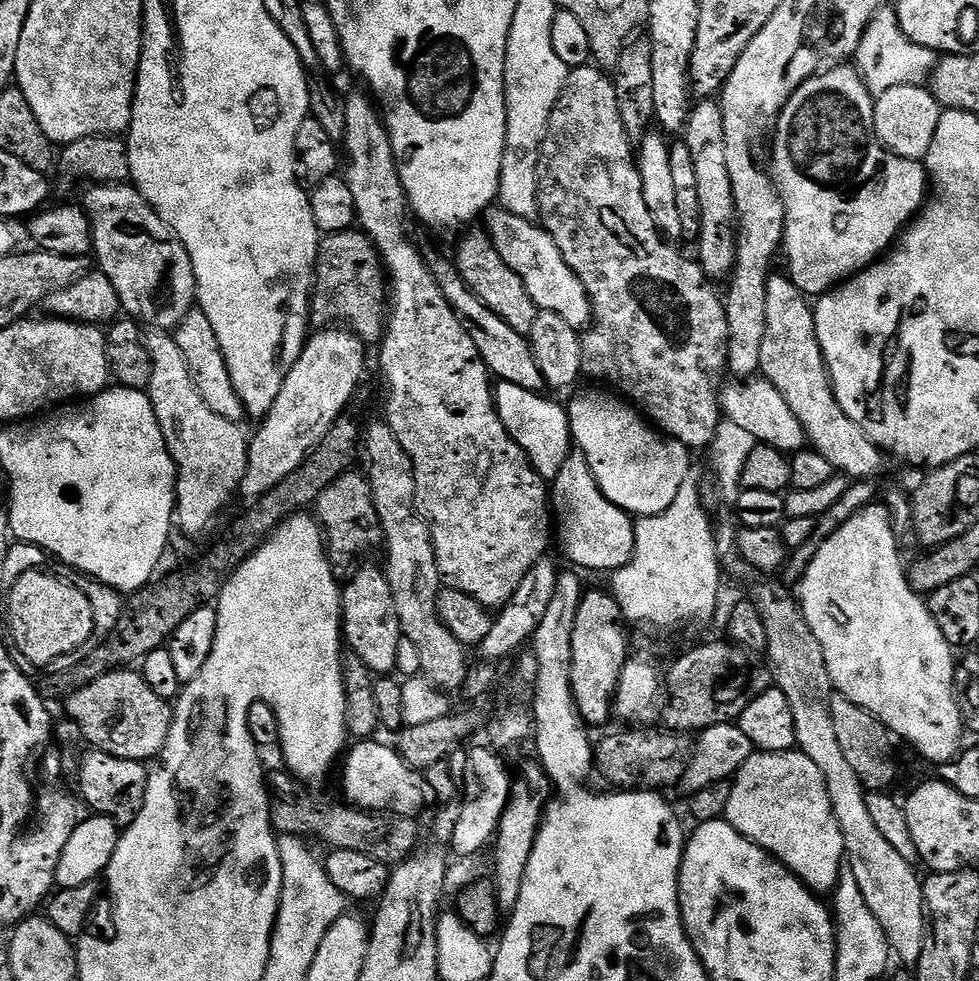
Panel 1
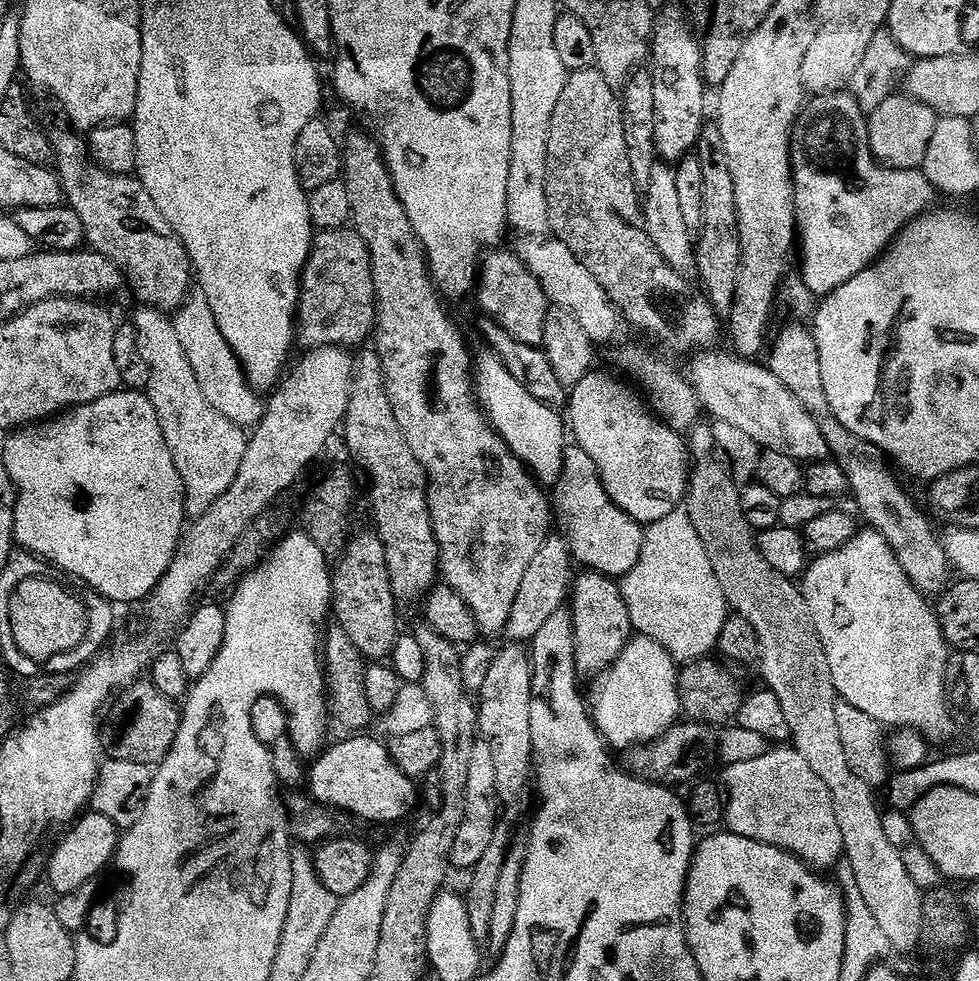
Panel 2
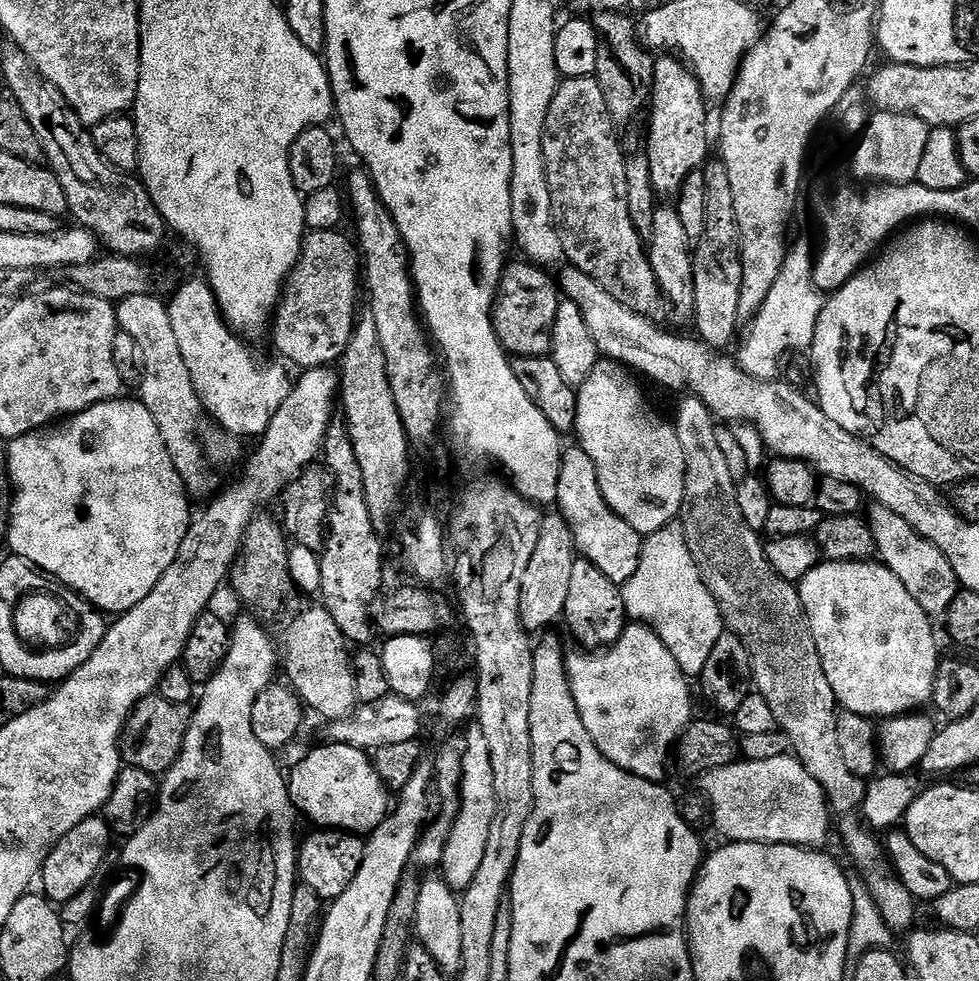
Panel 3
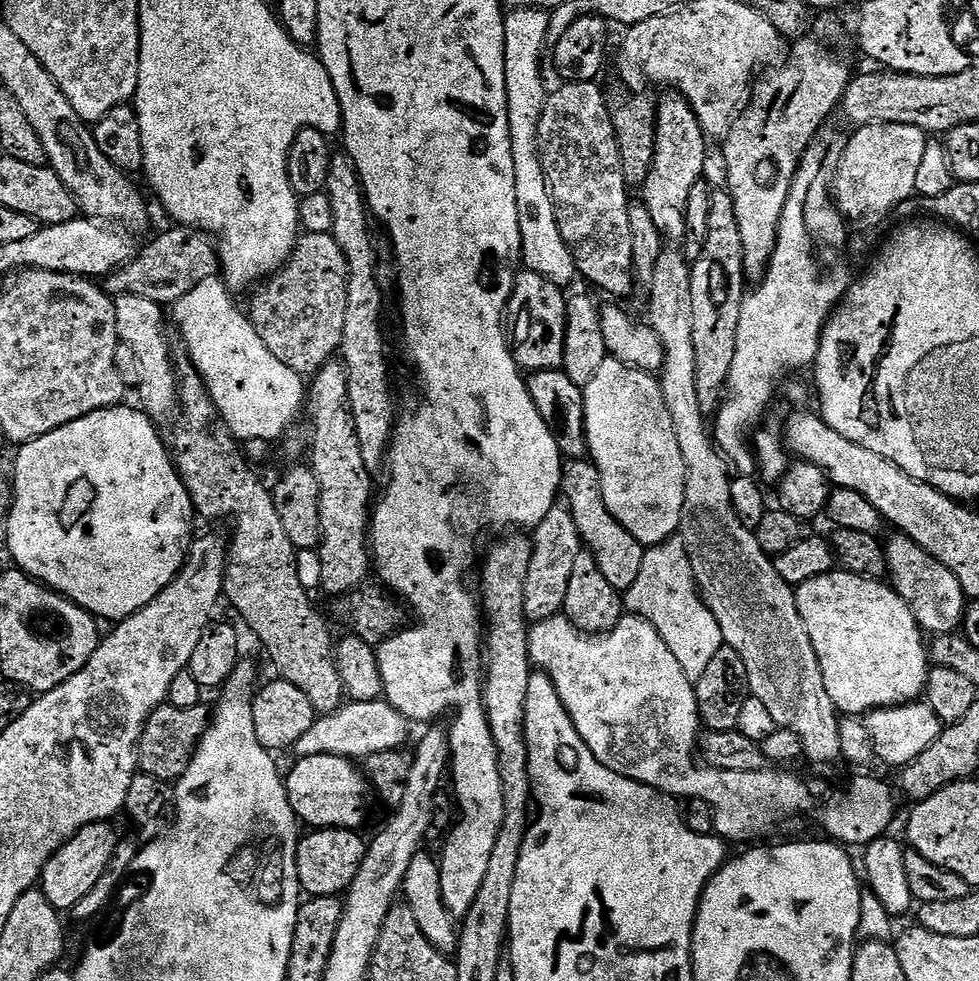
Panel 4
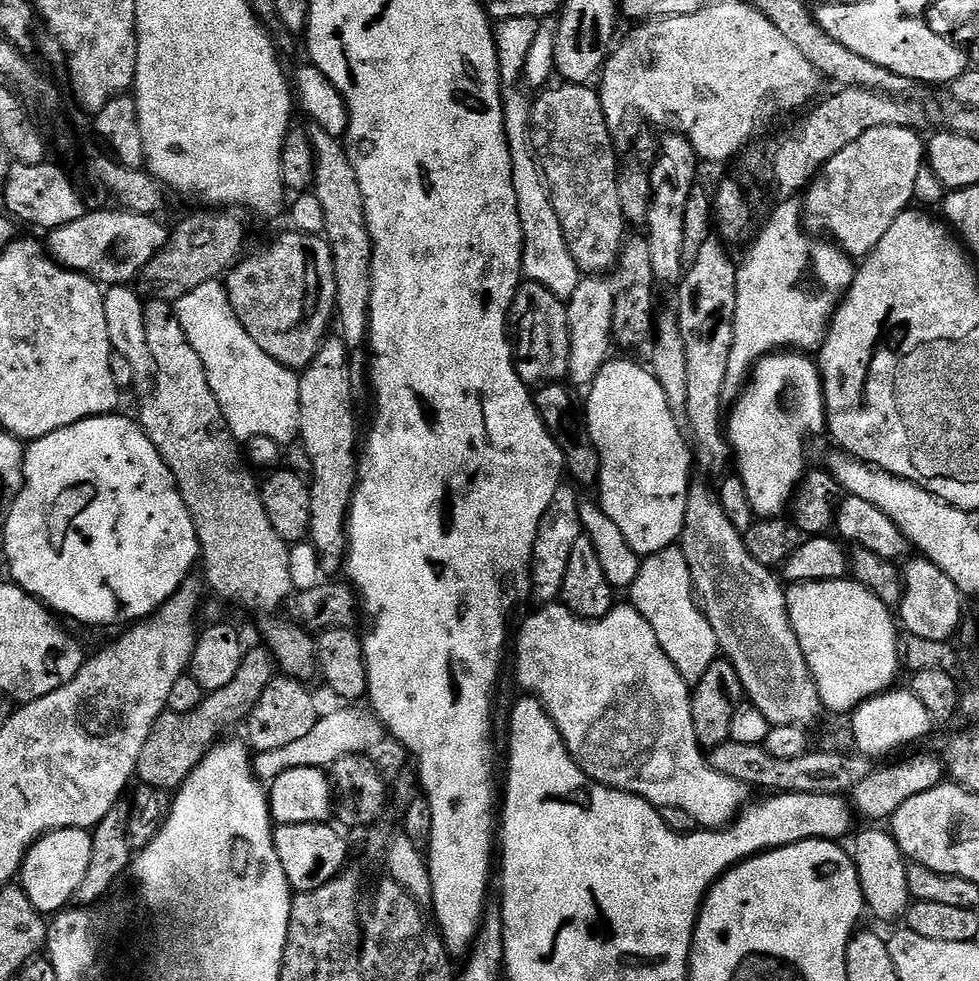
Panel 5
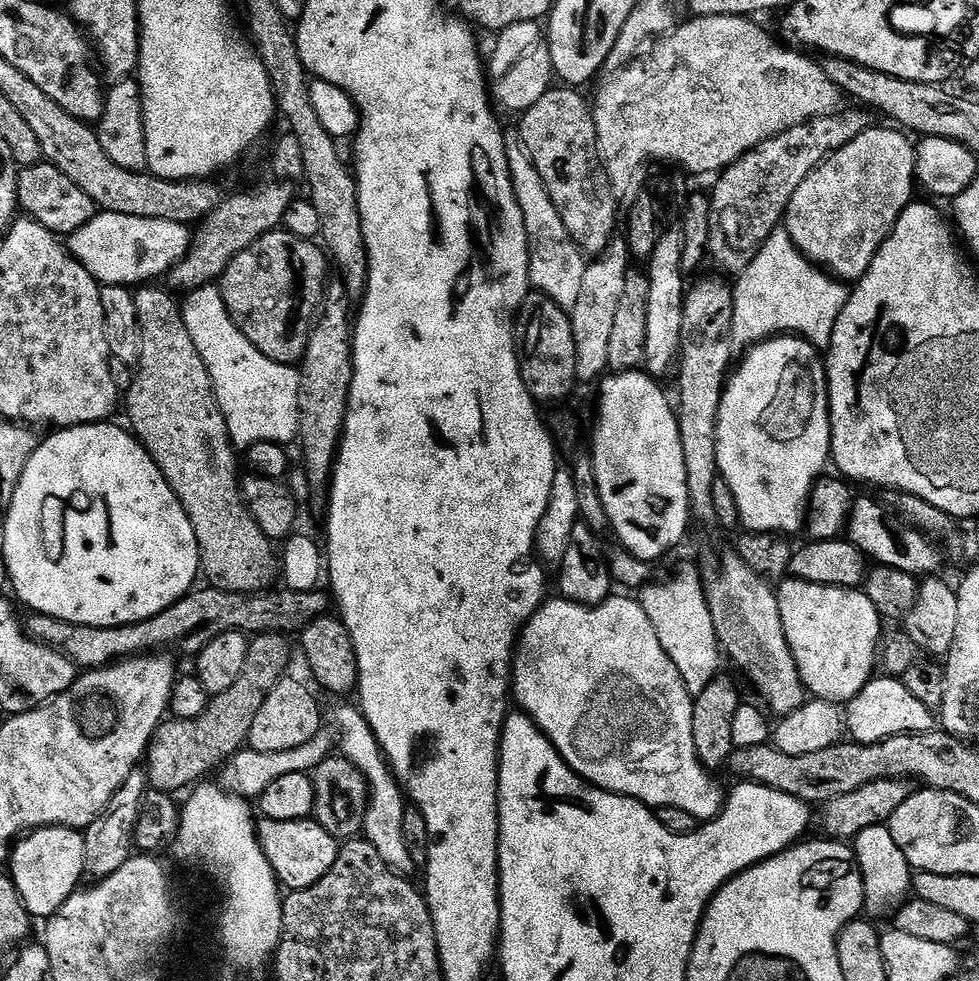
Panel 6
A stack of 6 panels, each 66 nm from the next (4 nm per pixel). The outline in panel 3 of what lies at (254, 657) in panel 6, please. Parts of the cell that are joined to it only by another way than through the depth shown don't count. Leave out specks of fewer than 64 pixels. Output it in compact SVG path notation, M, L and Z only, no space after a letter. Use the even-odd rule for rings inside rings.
M159 694L147 696L130 714L120 737L120 754L125 765L146 770L152 776L163 777L172 769L172 764L179 758L192 721L194 708L192 704L175 704L166 702Z

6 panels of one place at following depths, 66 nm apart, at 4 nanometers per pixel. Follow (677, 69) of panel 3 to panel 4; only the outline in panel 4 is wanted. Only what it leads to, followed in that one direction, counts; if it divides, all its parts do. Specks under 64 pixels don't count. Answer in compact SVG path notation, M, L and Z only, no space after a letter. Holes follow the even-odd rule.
M683 98L668 100L658 108L656 118L656 153L654 162L650 166L650 174L642 186L642 202L650 210L650 218L654 218L654 226L660 231L661 237L668 236L676 242L683 241L686 230L686 206L690 202L690 190L694 190L696 184L701 183L704 172L704 143L706 137L696 121L696 113L692 111L692 105Z

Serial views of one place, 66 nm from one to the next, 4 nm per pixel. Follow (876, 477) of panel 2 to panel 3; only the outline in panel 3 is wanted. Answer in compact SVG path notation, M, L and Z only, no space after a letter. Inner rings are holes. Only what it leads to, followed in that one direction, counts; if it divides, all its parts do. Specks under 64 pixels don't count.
M872 506L868 514L866 513L866 521L873 532L875 555L879 563L887 566L898 578L898 582L902 582L902 586L910 590L910 598L914 598L914 602L922 606L929 618L943 617L950 602L954 602L956 593L961 591L960 582L954 574L954 566L950 566L946 554L942 554L942 550L938 550L934 542L923 540L914 530L914 526L910 526L906 518L894 514L894 510Z

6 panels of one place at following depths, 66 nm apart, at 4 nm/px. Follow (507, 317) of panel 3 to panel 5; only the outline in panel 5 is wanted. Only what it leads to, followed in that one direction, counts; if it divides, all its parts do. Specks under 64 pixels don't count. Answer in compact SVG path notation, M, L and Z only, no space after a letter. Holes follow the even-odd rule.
M531 282L521 283L508 318L508 334L516 373L524 384L543 386L563 381L567 377L570 370L568 306L546 286Z

